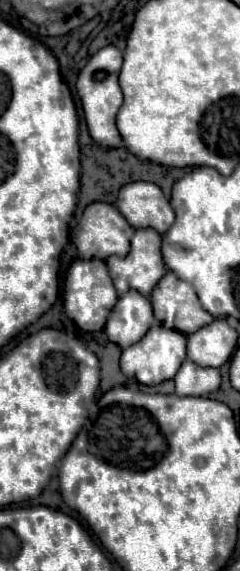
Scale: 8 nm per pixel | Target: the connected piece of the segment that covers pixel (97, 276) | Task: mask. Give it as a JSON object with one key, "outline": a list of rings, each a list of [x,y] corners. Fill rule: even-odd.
{"outline":[[[75,260],[71,264],[63,286],[63,308],[65,308],[65,314],[81,330],[85,332],[101,330],[115,302],[117,302],[117,292],[115,292],[115,286],[111,284],[111,278],[103,260]]]}

